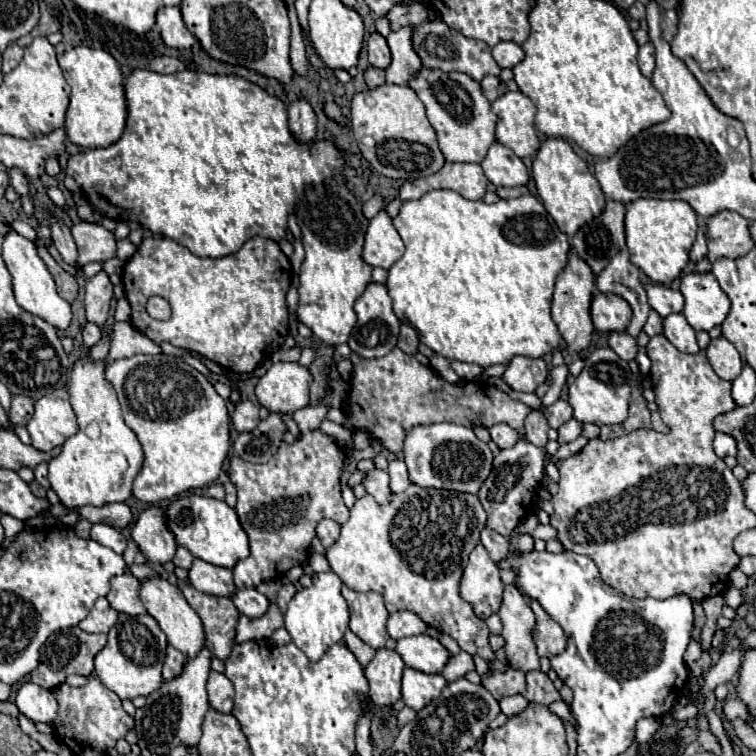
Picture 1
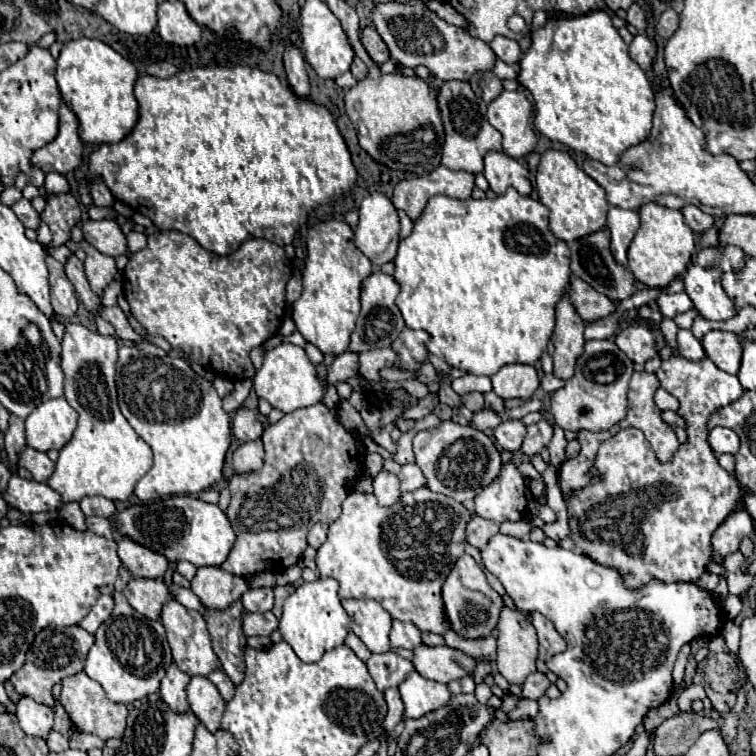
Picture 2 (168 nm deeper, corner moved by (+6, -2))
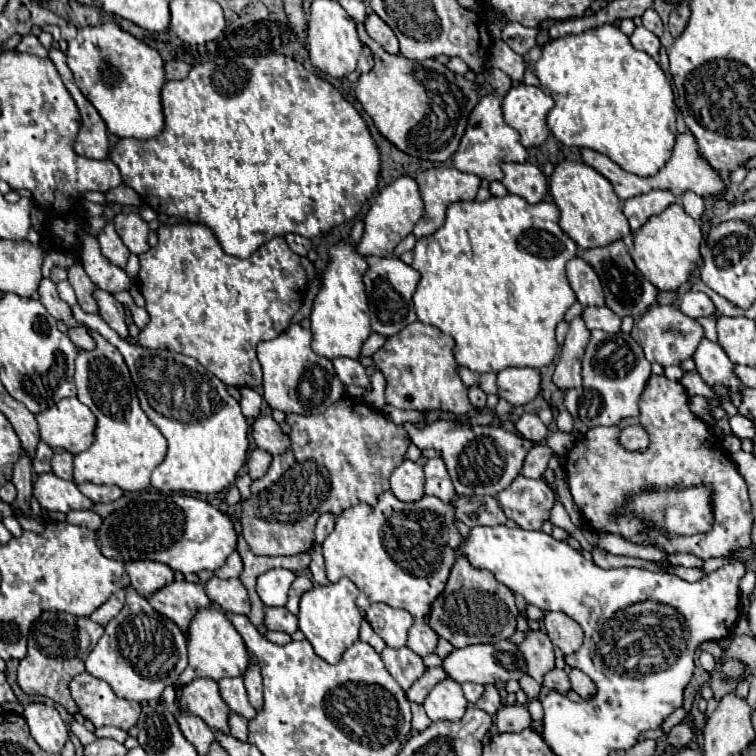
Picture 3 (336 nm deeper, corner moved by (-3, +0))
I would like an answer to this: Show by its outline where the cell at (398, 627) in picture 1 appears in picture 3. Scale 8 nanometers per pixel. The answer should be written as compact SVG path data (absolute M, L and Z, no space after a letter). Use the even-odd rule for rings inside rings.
M415 620L413 626L409 628L409 638L407 638L407 646L417 652L419 656L427 656L431 652L435 652L437 646L437 634L433 632L433 628L427 622Z

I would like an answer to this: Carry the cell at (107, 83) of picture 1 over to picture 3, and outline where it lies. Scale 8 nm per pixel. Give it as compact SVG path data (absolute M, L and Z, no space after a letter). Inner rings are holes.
M117 24L87 26L69 42L67 66L75 76L77 88L101 114L109 134L119 138L147 140L163 130L161 86L165 84L163 60L157 50L145 46Z

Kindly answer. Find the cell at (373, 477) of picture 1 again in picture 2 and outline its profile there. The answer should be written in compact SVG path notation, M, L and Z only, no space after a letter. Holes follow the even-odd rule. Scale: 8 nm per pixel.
M382 470L374 478L374 494L376 494L376 498L378 498L378 502L382 506L394 506L400 500L400 496L402 496L398 476L392 474L392 472Z

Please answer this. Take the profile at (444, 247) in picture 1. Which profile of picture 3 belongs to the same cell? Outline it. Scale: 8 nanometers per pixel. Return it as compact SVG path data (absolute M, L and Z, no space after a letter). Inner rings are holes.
M507 194L503 198L491 196L489 200L483 200L483 202L477 202L477 200L453 202L447 208L447 218L445 218L443 226L437 232L417 240L417 244L413 248L413 264L411 264L421 274L421 280L419 280L417 290L413 294L415 312L417 312L417 318L423 324L433 324L433 326L437 326L439 330L443 330L445 334L449 334L455 340L453 356L455 356L459 366L465 366L465 368L469 368L473 372L479 372L479 374L485 374L485 372L497 374L501 368L509 368L509 366L541 368L541 366L547 366L547 364L553 362L553 358L557 354L555 328L563 320L567 308L577 300L571 286L569 286L567 274L565 274L567 262L577 256L577 244L559 228L557 222L559 222L559 208L553 202L543 200L543 202L537 202L537 204L527 204L521 196L513 196L513 194Z

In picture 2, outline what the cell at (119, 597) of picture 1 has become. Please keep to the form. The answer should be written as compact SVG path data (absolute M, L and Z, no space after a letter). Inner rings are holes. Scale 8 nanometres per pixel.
M132 578L124 594L134 610L152 620L158 620L162 606L168 600L172 600L170 588L162 580L150 580L150 578Z

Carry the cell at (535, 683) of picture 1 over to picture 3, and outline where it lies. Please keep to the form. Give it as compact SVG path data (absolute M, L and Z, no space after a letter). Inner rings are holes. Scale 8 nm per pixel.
M553 668L543 676L543 686L549 690L555 690L555 692L561 692L561 694L565 694L571 688L567 672L559 670L559 668Z

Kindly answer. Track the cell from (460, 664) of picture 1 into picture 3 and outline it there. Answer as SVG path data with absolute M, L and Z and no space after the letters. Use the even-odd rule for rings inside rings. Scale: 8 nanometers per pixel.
M463 682L463 684L461 684L461 688L463 688L463 694L465 694L465 698L467 698L471 704L475 704L475 702L479 700L479 696L483 694L483 686L481 686L481 684Z

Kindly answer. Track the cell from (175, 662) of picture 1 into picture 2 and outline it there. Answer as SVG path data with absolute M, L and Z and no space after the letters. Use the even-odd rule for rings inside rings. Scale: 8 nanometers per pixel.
M172 664L162 680L162 686L160 686L160 696L162 700L172 708L176 710L178 714L184 714L190 710L188 706L188 700L186 700L186 686L190 682L190 676L186 676L184 672L178 670L176 664Z

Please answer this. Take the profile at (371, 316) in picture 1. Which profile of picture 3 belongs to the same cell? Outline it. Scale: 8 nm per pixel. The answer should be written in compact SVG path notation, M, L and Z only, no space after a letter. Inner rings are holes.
M369 256L369 270L363 276L365 288L367 288L367 298L369 298L369 310L371 310L371 330L389 338L397 332L401 332L403 328L403 318L405 318L405 326L413 324L417 320L415 312L413 312L413 304L411 304L411 296L415 292L417 286L417 270L413 270L411 266L403 264L399 258L375 258ZM373 274L377 274L379 278L375 278Z

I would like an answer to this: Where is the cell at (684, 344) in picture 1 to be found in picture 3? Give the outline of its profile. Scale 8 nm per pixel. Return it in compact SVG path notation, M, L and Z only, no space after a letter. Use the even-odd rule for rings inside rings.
M707 338L701 340L699 348L693 354L697 372L701 374L701 378L713 386L713 384L725 384L733 390L733 404L741 404L741 382L733 376L733 362L727 358L725 350L717 344L711 342Z

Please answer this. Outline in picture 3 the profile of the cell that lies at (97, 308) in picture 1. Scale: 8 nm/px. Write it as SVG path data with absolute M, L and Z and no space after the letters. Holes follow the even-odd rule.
M107 222L105 228L99 232L97 242L99 242L101 254L103 254L111 264L115 264L117 268L125 268L127 258L129 258L131 252L125 248L125 244L123 244L121 238L117 236L117 232L115 232L115 228L113 228L111 222Z

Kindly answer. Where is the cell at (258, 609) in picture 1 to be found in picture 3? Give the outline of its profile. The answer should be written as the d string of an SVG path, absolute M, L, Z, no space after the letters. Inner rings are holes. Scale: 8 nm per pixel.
M275 568L257 578L257 594L265 606L285 606L289 586L293 584L295 574L285 568Z

